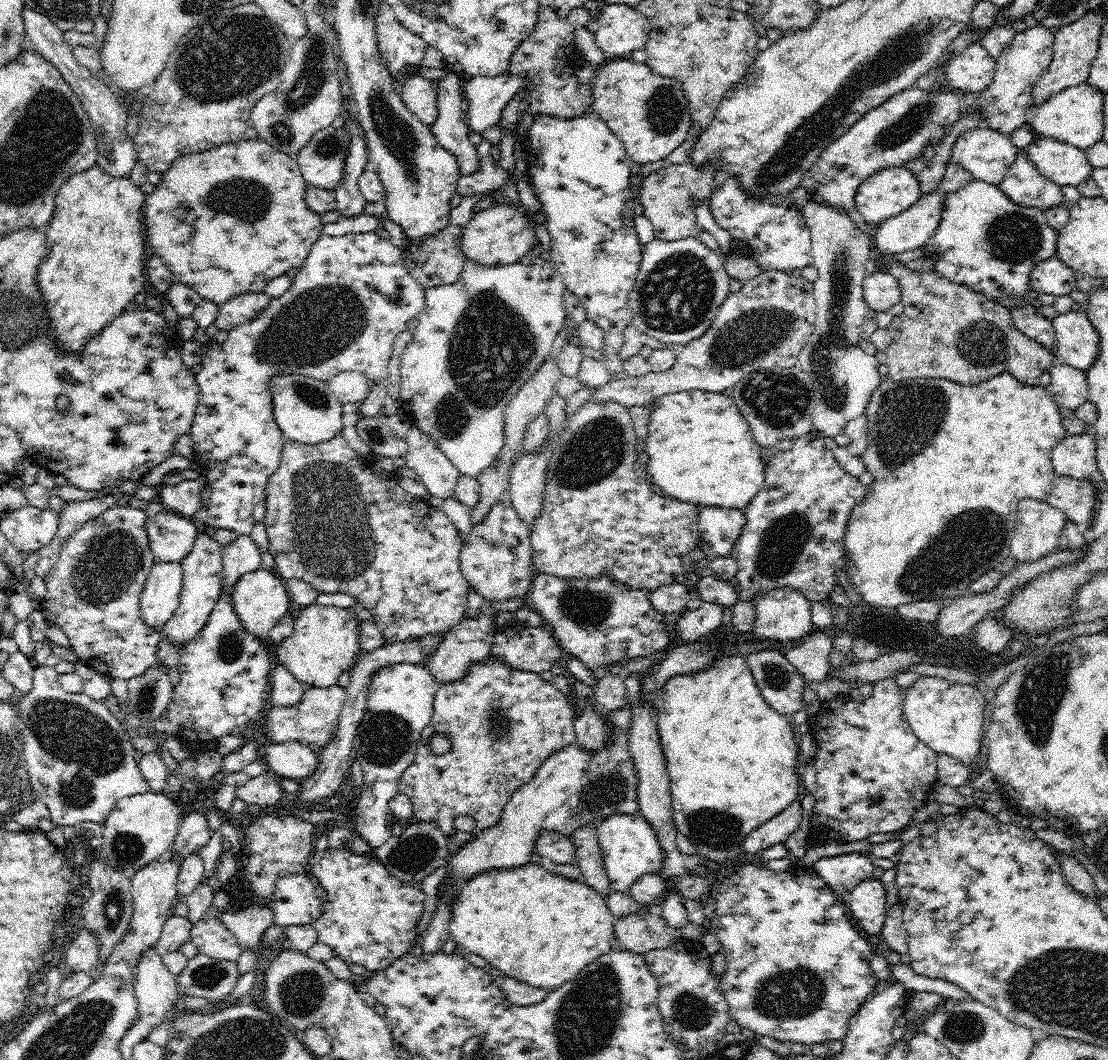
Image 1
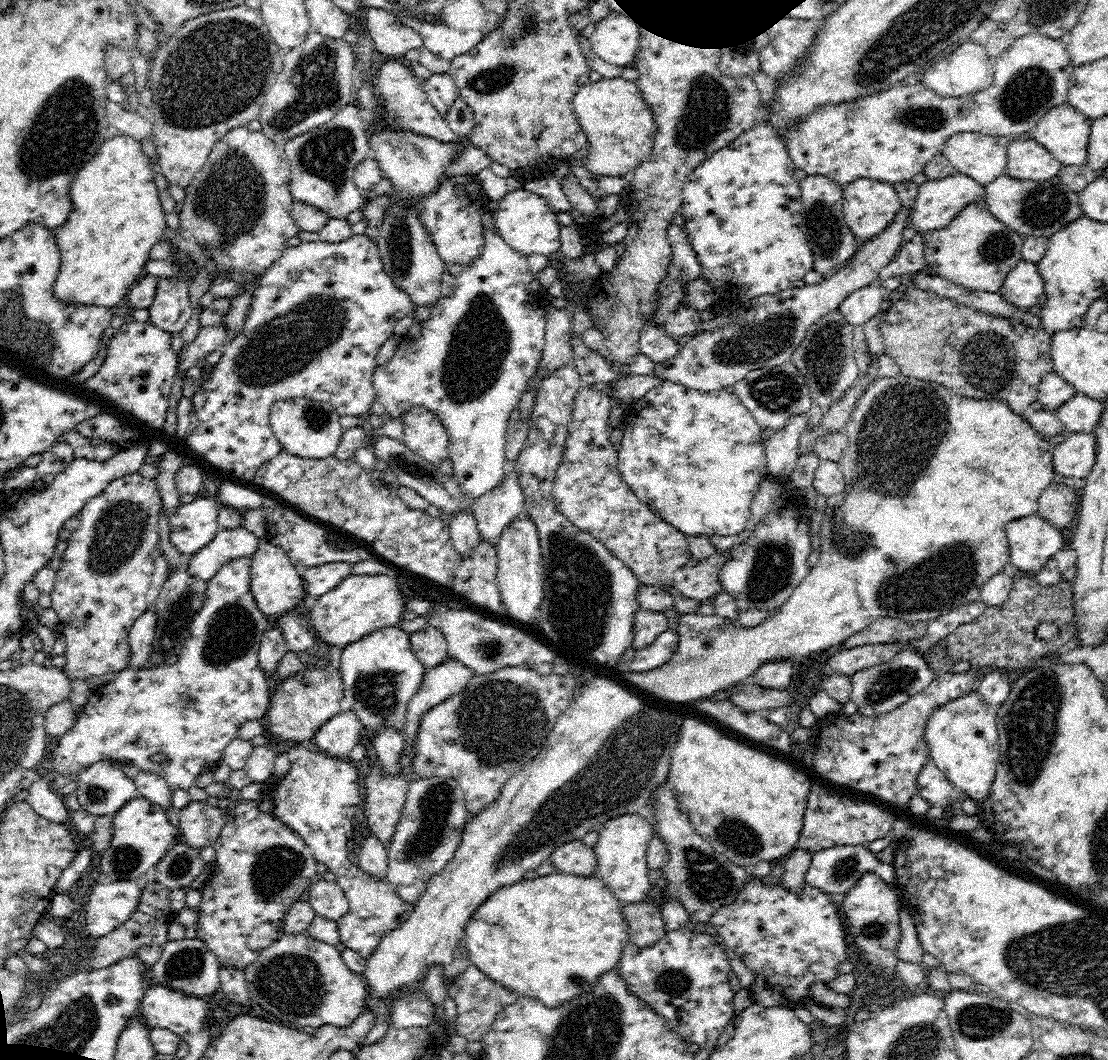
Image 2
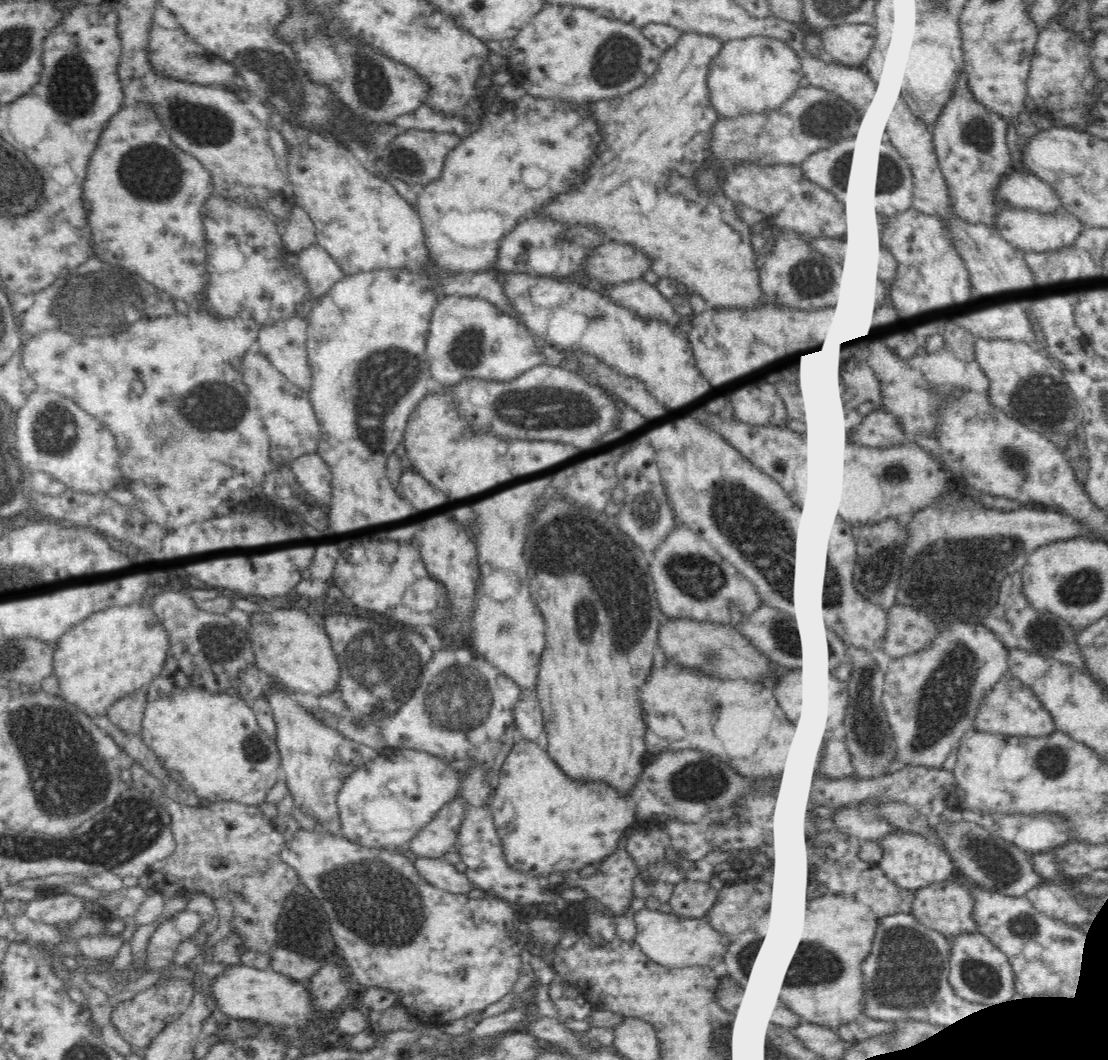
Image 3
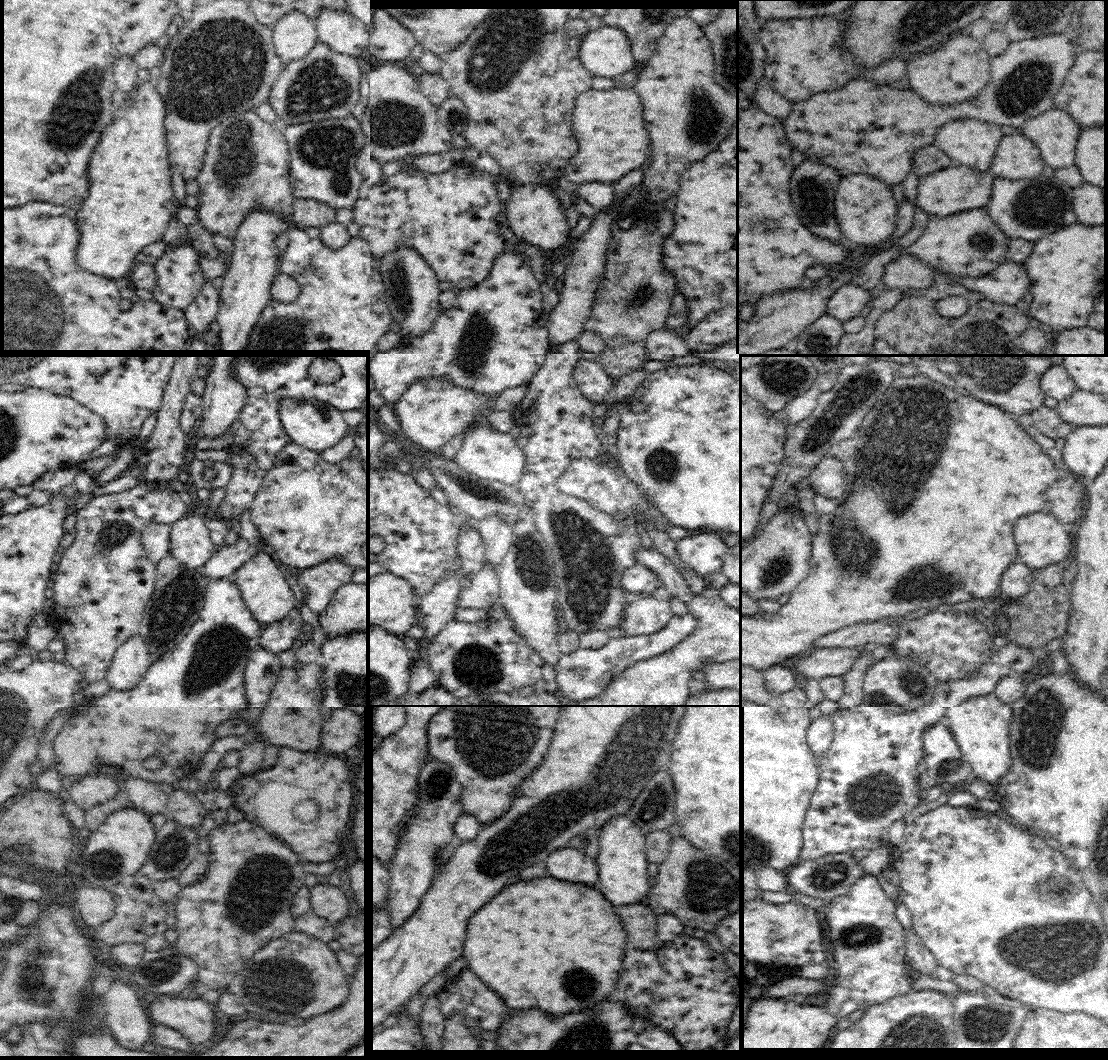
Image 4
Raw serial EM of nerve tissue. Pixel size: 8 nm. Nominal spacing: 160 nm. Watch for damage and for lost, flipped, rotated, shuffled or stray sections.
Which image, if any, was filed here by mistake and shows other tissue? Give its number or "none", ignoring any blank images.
3

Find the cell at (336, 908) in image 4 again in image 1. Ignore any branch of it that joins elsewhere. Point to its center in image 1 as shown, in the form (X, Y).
(295, 903)

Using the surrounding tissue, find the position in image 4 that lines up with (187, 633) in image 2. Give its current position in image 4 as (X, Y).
(180, 643)

